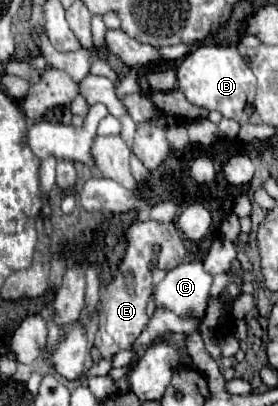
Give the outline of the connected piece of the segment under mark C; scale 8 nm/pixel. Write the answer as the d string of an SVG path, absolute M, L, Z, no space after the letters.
M183 262L169 270L163 282L155 288L155 304L173 310L185 318L193 314L201 318L207 310L207 296L213 284L213 276L203 270L201 262Z

